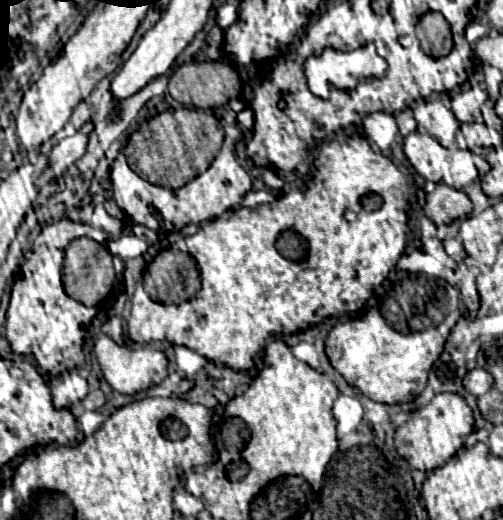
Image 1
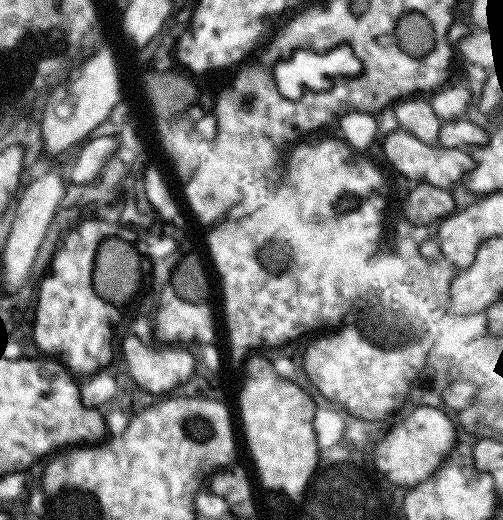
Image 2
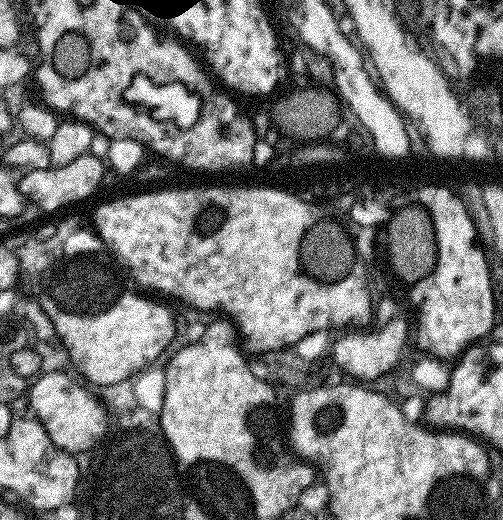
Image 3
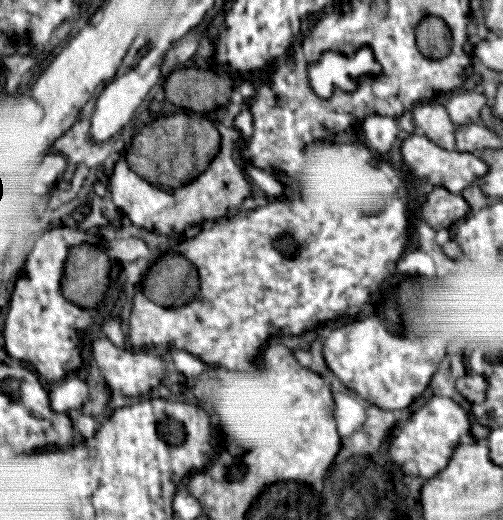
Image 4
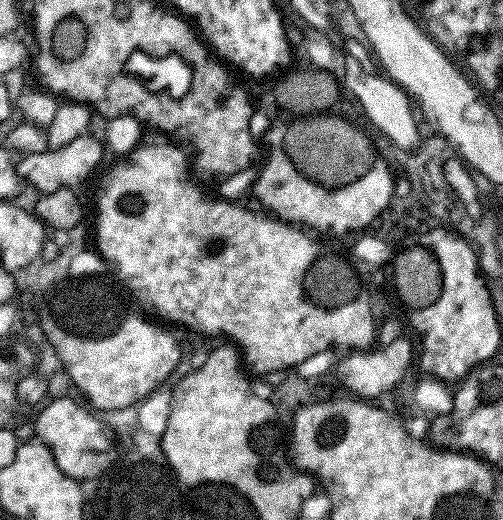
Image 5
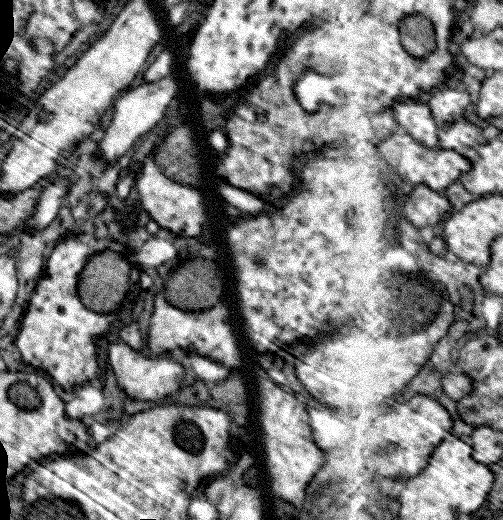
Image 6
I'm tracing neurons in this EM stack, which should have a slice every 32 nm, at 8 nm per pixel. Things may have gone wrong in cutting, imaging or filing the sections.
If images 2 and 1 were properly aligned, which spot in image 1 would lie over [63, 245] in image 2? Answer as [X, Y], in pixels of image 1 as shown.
[32, 247]

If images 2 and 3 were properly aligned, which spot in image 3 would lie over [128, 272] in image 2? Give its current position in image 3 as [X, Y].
[399, 243]

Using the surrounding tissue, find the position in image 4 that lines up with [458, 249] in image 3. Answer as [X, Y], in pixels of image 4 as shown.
[40, 279]

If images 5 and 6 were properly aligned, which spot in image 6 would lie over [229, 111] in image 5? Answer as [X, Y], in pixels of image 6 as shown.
[251, 125]

